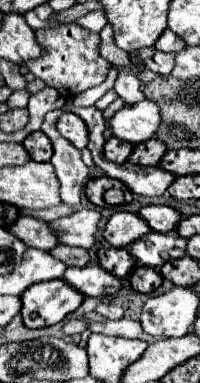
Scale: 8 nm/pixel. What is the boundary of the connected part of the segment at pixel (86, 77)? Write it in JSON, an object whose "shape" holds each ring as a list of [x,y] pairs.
{"shape":[[[68,23],[68,25],[60,25],[60,27],[38,29],[36,41],[42,47],[42,55],[38,59],[26,61],[24,65],[34,77],[42,79],[48,87],[56,89],[60,93],[60,97],[64,97],[64,99],[70,99],[70,95],[76,97],[82,91],[96,87],[106,79],[110,63],[104,61],[98,53],[98,47],[100,47],[98,33],[92,33],[76,23]]]}

